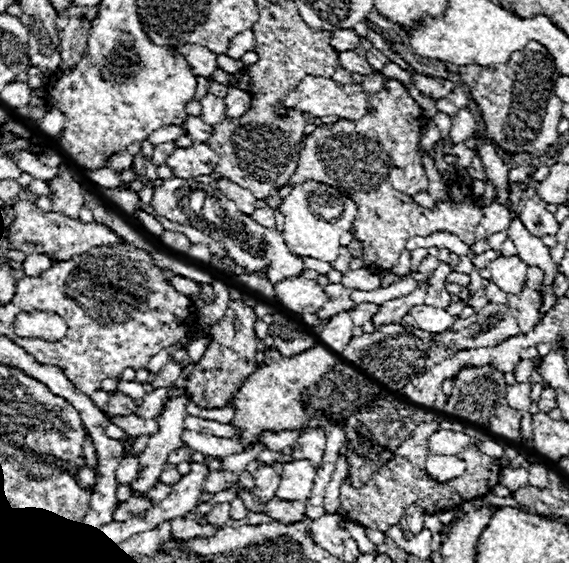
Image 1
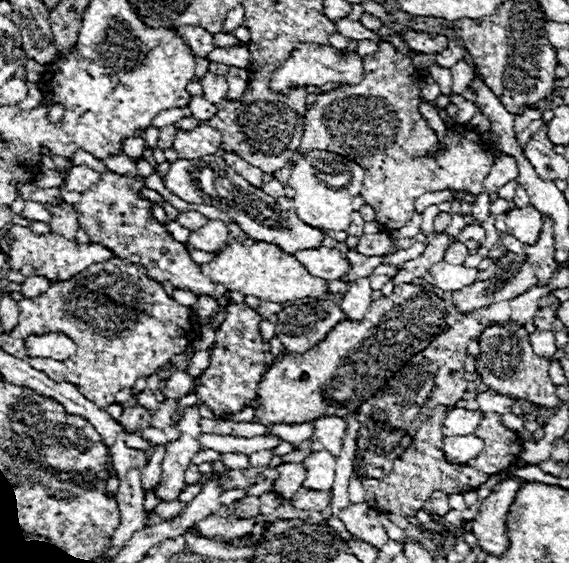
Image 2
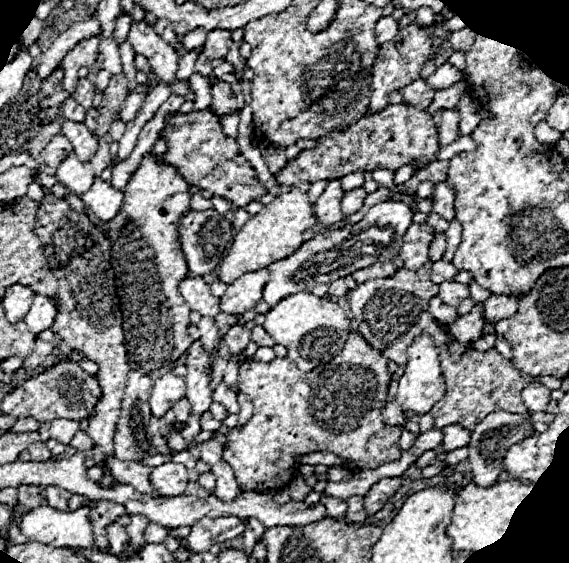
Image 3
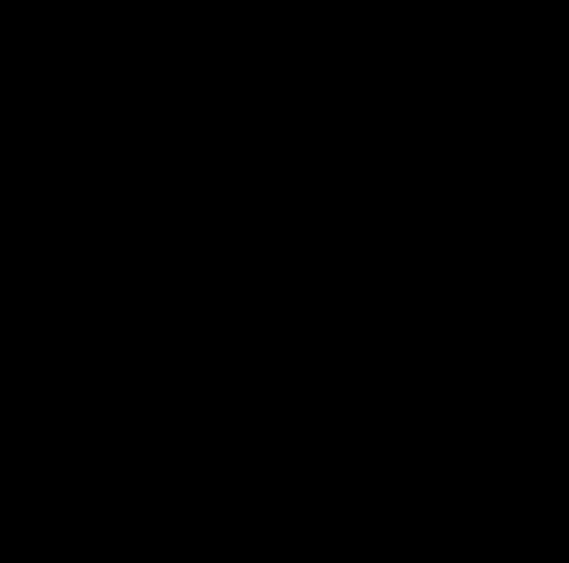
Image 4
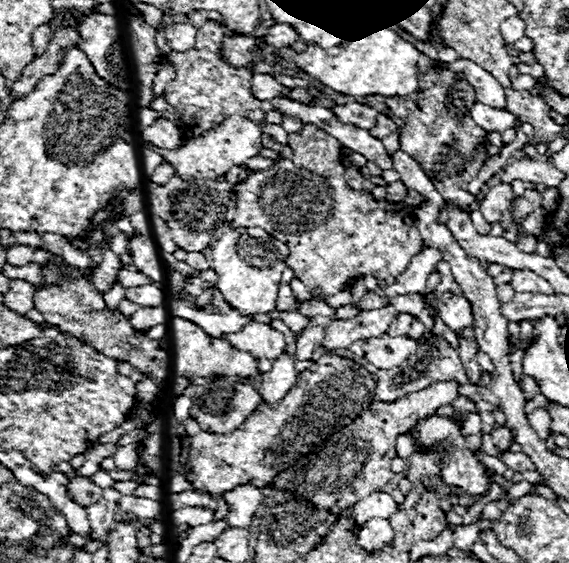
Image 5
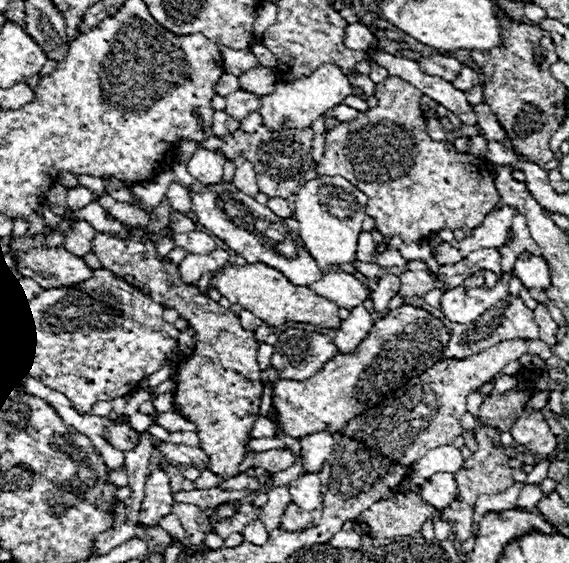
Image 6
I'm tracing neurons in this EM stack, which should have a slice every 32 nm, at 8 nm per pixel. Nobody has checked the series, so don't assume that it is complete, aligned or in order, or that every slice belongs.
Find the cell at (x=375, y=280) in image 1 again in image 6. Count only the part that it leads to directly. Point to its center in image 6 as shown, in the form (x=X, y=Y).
(x=371, y=271)

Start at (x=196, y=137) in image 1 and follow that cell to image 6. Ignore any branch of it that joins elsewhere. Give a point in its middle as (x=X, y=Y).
(x=223, y=124)

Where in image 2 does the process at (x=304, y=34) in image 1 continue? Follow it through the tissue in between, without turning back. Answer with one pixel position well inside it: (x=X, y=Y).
(x=265, y=129)

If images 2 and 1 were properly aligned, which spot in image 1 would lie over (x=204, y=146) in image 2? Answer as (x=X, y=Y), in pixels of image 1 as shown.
(x=199, y=167)

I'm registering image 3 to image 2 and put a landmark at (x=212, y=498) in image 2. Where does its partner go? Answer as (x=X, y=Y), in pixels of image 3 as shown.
(x=110, y=68)

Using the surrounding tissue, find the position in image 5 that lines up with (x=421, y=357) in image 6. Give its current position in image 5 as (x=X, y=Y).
(x=349, y=404)

